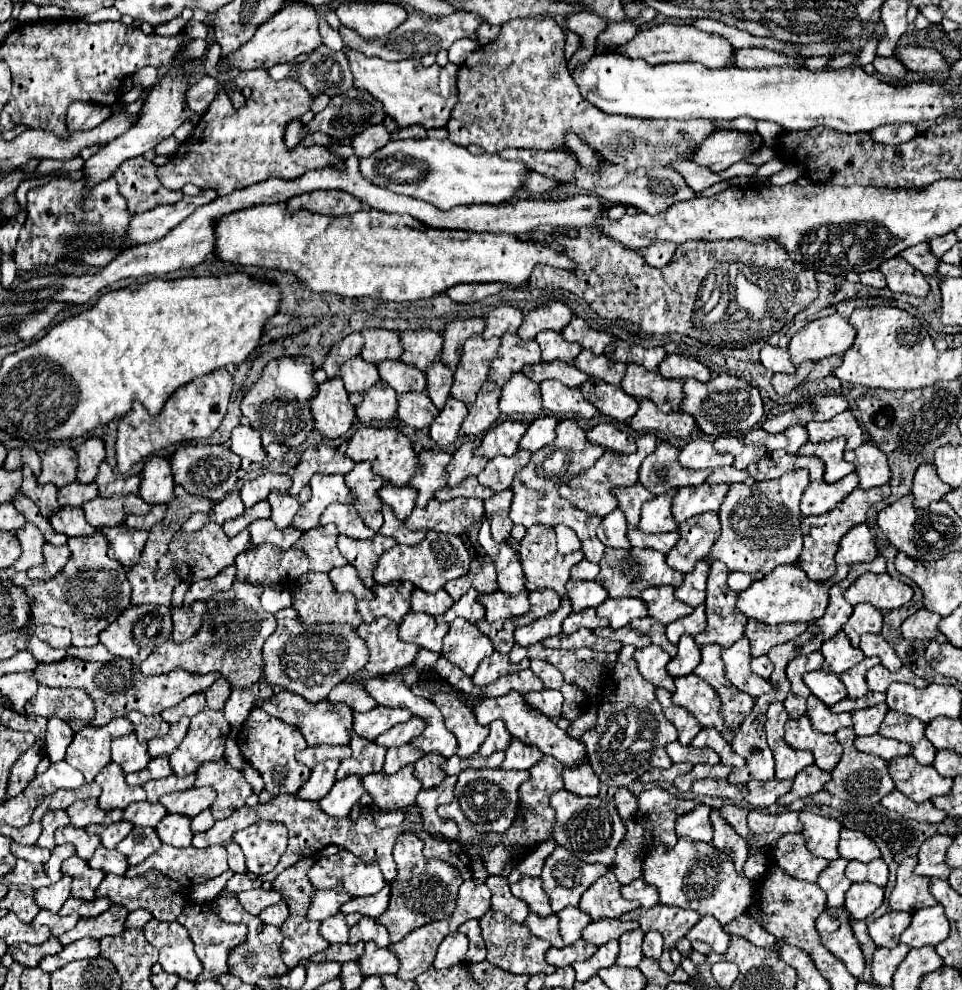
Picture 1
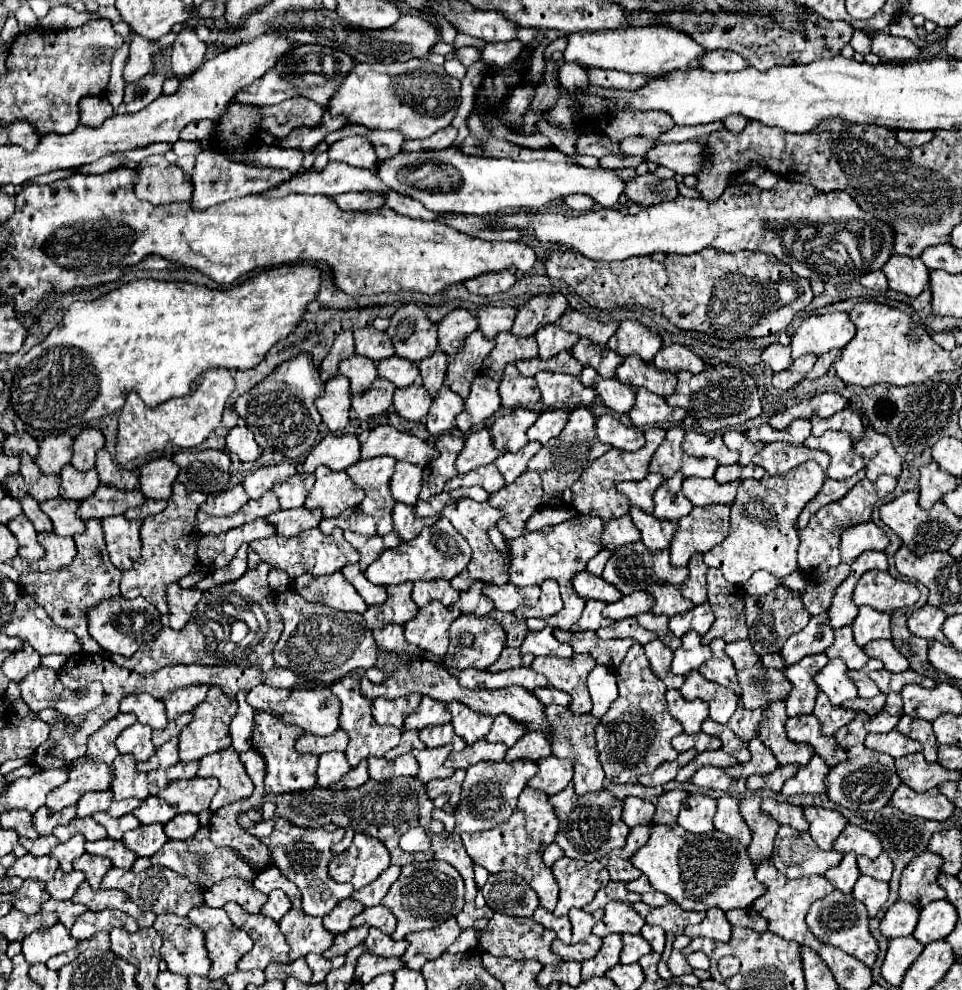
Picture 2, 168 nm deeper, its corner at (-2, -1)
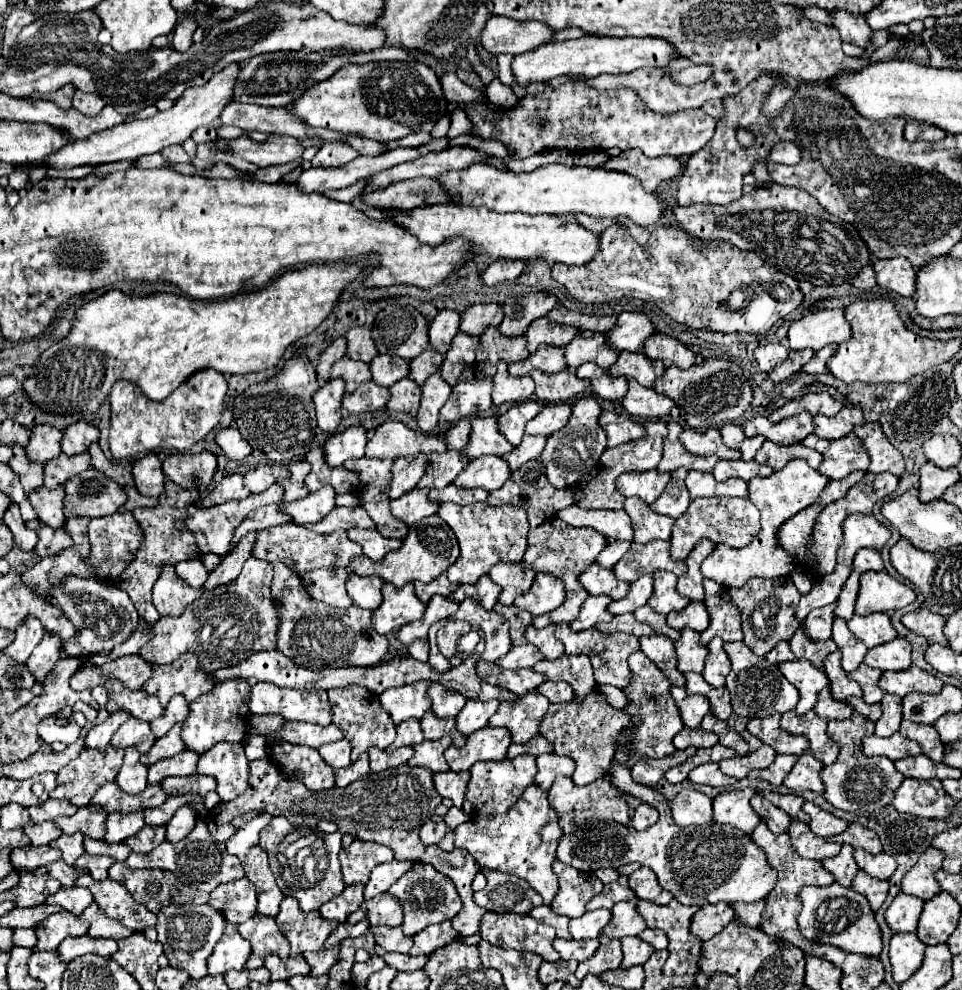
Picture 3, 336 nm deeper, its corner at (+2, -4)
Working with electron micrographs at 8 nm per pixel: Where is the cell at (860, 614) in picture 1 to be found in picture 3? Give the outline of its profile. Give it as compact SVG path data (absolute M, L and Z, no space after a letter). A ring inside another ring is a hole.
M873 613L873 615L855 615L849 623L849 631L861 639L869 649L877 647L881 643L893 641L897 637L897 631L891 625L891 619L887 613Z

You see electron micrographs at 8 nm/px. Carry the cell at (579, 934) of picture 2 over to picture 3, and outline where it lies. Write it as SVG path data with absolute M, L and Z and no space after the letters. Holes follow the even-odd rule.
M597 909L597 911L587 911L585 915L571 919L569 931L573 939L597 939L603 931L603 927L609 923L611 911L607 909Z

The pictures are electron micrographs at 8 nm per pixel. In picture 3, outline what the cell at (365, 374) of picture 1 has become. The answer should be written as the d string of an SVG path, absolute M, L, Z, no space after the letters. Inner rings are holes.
M349 357L339 359L333 367L331 367L331 379L341 377L345 381L345 389L347 393L355 391L361 383L371 381L371 371L369 365L363 361L353 361Z

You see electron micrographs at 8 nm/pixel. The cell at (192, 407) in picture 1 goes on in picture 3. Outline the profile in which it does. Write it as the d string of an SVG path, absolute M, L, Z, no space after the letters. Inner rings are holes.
M203 369L179 385L167 399L151 401L135 383L119 381L109 393L111 401L111 431L109 445L115 459L137 457L159 449L189 451L193 443L203 439L221 417L227 379L215 369Z

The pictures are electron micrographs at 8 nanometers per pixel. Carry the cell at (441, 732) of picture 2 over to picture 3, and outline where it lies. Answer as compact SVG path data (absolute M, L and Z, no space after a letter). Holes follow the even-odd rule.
M427 709L427 713L423 715L421 729L425 733L425 739L431 739L431 741L435 741L443 735L449 735L453 739L453 743L459 745L459 747L465 745L465 741L467 741L467 737L459 737L459 731L455 729L455 719L453 717L445 717L445 719L435 717L435 713L431 709Z

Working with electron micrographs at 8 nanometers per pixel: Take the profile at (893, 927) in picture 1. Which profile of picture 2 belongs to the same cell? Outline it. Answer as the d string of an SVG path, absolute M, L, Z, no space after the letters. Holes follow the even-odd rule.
M897 900L881 920L881 934L887 938L911 936L919 920L919 910L913 904Z

